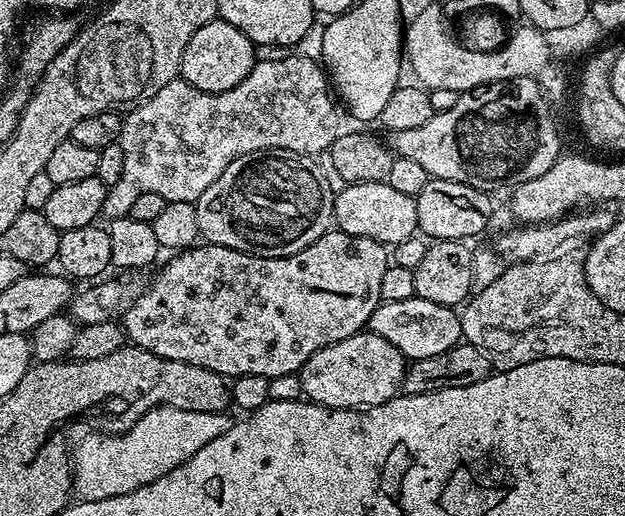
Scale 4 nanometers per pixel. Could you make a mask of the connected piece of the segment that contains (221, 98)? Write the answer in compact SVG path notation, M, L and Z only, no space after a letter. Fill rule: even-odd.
M294 53L283 61L258 62L251 69L251 73L247 73L247 77L243 77L243 81L239 81L239 85L235 85L235 89L227 89L223 93L200 91L178 77L171 80L167 85L163 85L163 89L159 89L159 93L155 93L155 97L145 100L144 103L136 104L124 116L121 125L121 138L119 140L121 145L121 176L117 183L108 188L101 215L106 220L126 218L131 209L131 201L135 201L135 197L139 197L139 193L159 193L159 197L163 197L166 203L174 203L175 201L196 203L204 191L211 189L211 185L215 185L219 173L223 173L223 169L227 169L227 165L231 165L231 161L235 161L241 155L255 155L259 151L294 151L300 155L317 157L320 156L320 151L321 154L328 152L329 146L334 143L339 134L339 128L337 128L339 103L331 90L330 77L325 67L316 58L314 59L308 59L307 56L301 55L301 53Z

